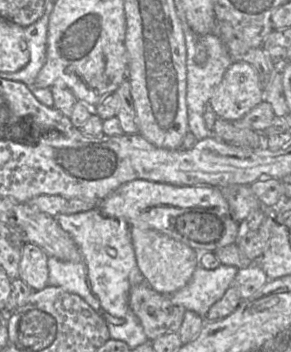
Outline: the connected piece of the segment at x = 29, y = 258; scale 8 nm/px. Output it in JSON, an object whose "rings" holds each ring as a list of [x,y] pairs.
{"rings":[[[23,245],[18,277],[34,291],[42,290],[49,285],[47,259],[48,255],[37,245]]]}

